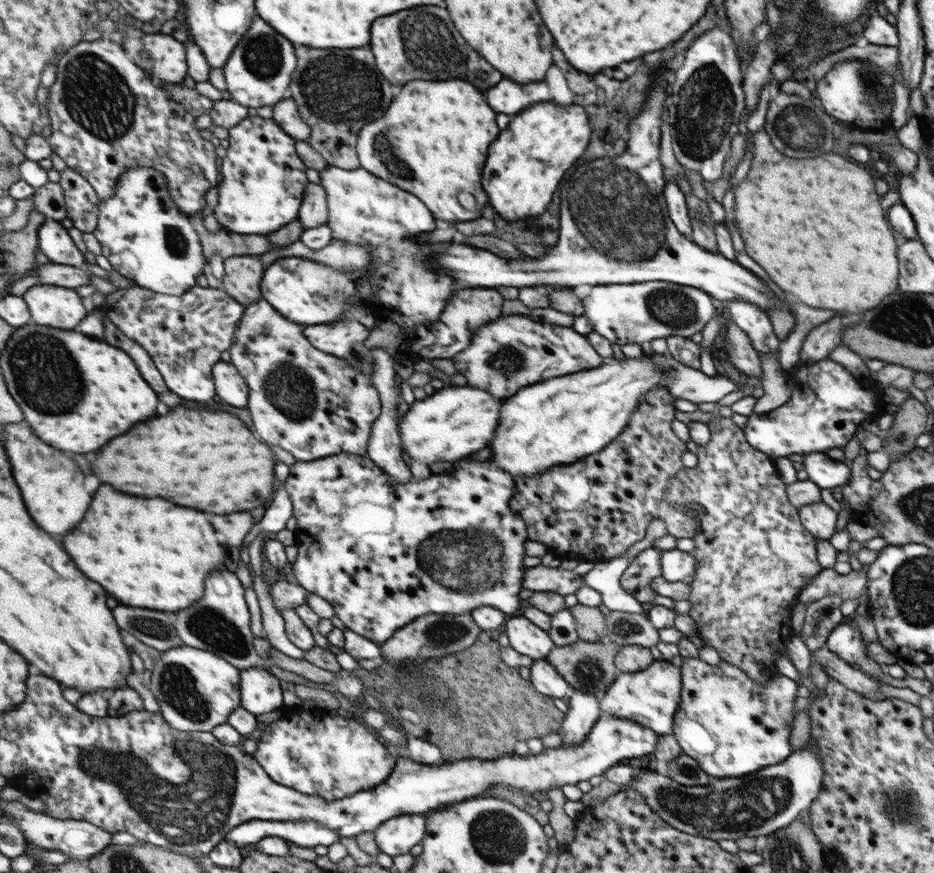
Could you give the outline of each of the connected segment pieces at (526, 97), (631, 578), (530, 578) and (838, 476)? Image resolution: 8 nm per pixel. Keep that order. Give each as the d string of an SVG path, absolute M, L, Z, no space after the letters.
M501 80L487 90L487 102L491 102L491 110L499 110L501 114L515 114L526 109L529 104L547 101L548 88L543 82L515 84L511 80Z
M652 546L642 550L628 562L627 568L622 572L621 588L633 595L637 602L651 602L655 596L656 592L650 587L650 582L661 574L659 559L662 552Z
M536 565L529 567L522 578L523 588L532 592L553 592L562 597L574 592L582 584L582 576L573 570L564 570L560 567L545 567Z
M825 453L804 454L802 464L807 480L814 482L821 490L841 486L849 480L849 467Z

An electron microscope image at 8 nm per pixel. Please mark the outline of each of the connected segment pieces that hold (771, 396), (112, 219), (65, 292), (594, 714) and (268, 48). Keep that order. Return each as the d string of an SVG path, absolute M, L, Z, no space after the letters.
M778 350L759 355L761 378L759 385L763 395L756 399L753 413L764 414L783 405L790 397L787 376L778 364Z
M135 168L127 170L119 181L119 190L113 198L104 200L100 206L99 223L94 235L100 240L103 255L113 269L135 284L154 292L183 297L197 284L199 274L205 274L207 258L203 254L200 235L191 224L191 215L182 211L171 198L167 178L155 168Z
M33 286L23 295L27 300L33 320L43 326L59 326L73 330L87 318L83 298L65 286Z
M573 689L570 691L565 700L567 712L565 712L563 718L562 729L558 730L557 732L561 737L562 744L565 744L566 746L575 746L576 744L581 744L586 739L586 736L589 734L593 723L602 715L597 702L599 699L596 699L588 692Z
M259 16L252 22L251 28L239 41L223 68L227 90L233 100L255 109L277 105L287 98L295 69L297 54L291 40L283 38L283 34L279 34Z

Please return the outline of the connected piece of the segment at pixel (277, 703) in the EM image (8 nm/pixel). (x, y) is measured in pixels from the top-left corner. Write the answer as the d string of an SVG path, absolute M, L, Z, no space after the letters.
M262 664L241 674L242 708L257 717L283 708L281 680Z

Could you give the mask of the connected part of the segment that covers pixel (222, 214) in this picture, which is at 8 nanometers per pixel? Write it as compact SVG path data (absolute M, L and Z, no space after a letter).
M258 114L248 116L228 132L225 157L219 161L221 180L217 189L220 196L213 210L218 223L223 224L227 228L226 231L233 233L271 234L289 224L291 220L300 218L300 209L310 182L307 180L308 167L299 157L296 138L287 134L273 119L263 118Z

